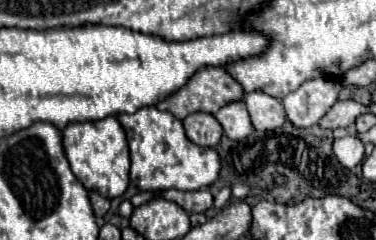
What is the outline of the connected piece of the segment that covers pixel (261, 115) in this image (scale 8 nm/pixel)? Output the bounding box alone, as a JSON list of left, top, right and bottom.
[245,92,285,132]

